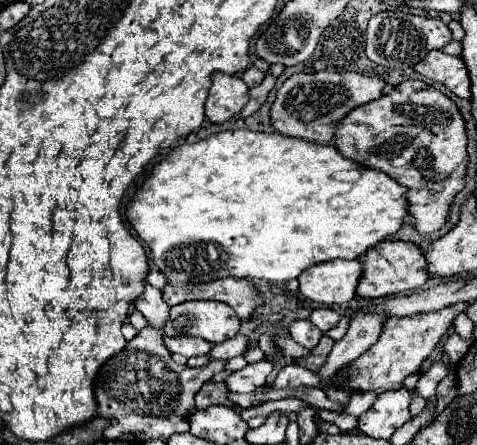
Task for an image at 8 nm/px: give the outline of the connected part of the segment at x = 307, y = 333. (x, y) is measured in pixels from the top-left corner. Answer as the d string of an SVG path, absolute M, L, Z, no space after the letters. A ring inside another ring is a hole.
M294 321L294 323L290 323L290 335L292 335L292 339L298 339L298 343L302 347L314 349L322 337L322 331L310 321Z

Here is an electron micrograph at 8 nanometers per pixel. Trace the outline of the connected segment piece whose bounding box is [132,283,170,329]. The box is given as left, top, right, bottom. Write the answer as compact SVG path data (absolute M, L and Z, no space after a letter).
M144 283L144 291L138 295L138 299L132 301L132 305L148 319L150 325L160 329L166 323L166 315L170 307L164 303L160 289L154 289L152 285Z

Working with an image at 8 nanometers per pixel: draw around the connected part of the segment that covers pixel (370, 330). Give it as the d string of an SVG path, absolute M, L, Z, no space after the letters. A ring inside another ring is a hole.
M374 311L356 313L350 321L348 333L344 335L344 339L336 341L326 365L322 367L322 371L318 375L322 379L332 379L340 367L352 363L364 351L368 351L370 345L374 345L374 341L378 341L386 319L388 317L382 317L382 313L374 313Z

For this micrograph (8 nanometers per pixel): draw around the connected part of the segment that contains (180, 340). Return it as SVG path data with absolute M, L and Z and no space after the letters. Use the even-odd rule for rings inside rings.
M164 337L164 343L170 353L180 353L184 357L196 357L196 355L208 355L212 345L202 339L194 337Z

